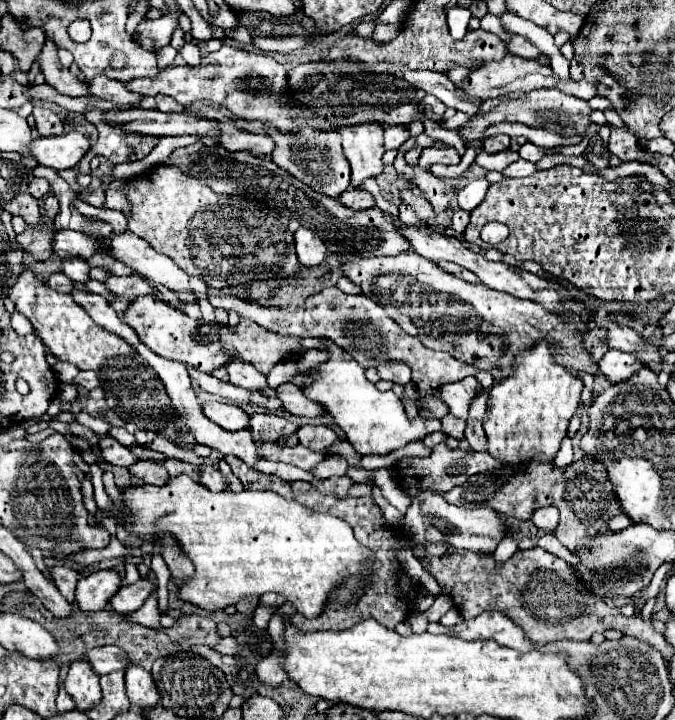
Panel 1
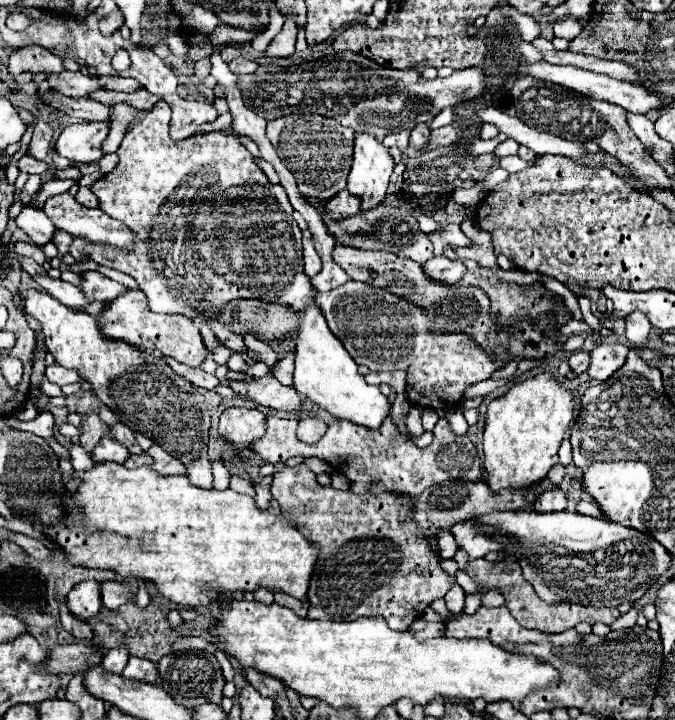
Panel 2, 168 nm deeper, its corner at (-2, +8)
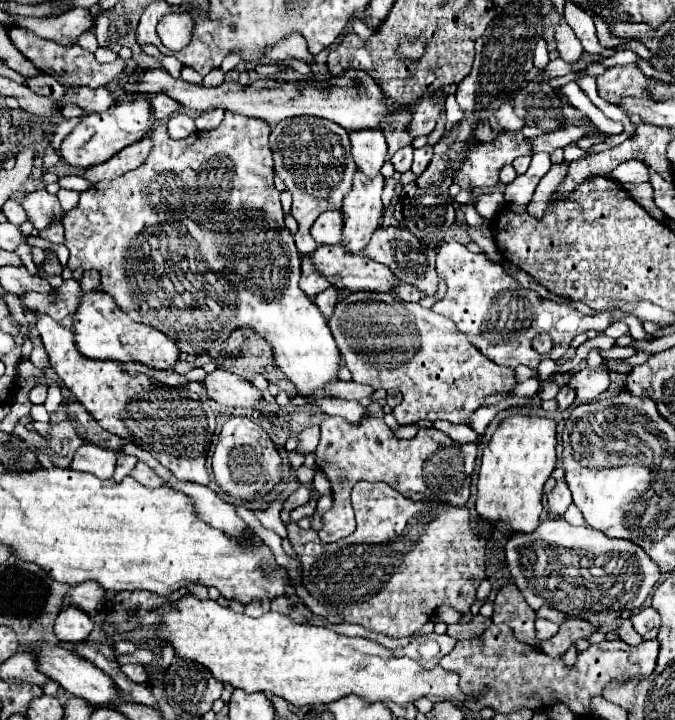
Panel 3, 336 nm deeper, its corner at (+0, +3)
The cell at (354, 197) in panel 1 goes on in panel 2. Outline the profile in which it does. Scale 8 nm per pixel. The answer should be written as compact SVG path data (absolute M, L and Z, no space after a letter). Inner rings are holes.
M342 190L332 200L328 200L326 208L334 220L340 220L340 216L354 216L356 212L360 212L360 202L362 202L360 196L354 196L348 190Z

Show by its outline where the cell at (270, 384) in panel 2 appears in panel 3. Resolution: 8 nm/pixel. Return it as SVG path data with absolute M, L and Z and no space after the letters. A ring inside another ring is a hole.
M216 369L200 383L206 387L210 399L228 407L252 407L254 403L262 401L262 393L252 383L238 379L238 375L234 375L232 371Z

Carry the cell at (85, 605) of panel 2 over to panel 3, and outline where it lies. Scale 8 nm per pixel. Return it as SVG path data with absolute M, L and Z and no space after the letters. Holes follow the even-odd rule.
M62 609L54 623L54 635L62 643L78 643L86 641L94 623L86 613L78 613L78 609Z

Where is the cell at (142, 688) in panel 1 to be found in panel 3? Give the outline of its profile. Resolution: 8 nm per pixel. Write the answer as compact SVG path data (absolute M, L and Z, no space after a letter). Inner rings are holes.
M130 663L130 665L122 665L120 667L122 673L126 677L130 677L130 681L134 683L146 683L148 681L148 671L144 665L138 665L138 663Z

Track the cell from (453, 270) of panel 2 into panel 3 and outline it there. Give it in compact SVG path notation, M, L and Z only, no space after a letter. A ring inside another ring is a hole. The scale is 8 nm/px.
M396 283L394 293L398 295L398 299L402 299L402 301L414 301L414 303L424 297L424 293L418 293L418 289L414 289L412 285L406 285L406 283Z

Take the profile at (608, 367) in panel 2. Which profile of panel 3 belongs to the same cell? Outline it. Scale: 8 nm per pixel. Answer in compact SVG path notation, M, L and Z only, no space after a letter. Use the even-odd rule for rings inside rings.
M582 369L578 373L574 373L568 381L568 387L576 391L576 399L578 401L592 401L596 399L600 393L604 393L610 385L610 377L608 371L602 369Z

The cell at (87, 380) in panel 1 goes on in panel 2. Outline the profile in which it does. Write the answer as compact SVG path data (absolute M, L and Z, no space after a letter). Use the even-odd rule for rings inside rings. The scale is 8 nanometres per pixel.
M52 364L46 368L46 378L58 386L66 386L72 382L82 382L82 376L76 370L66 370L60 364Z

